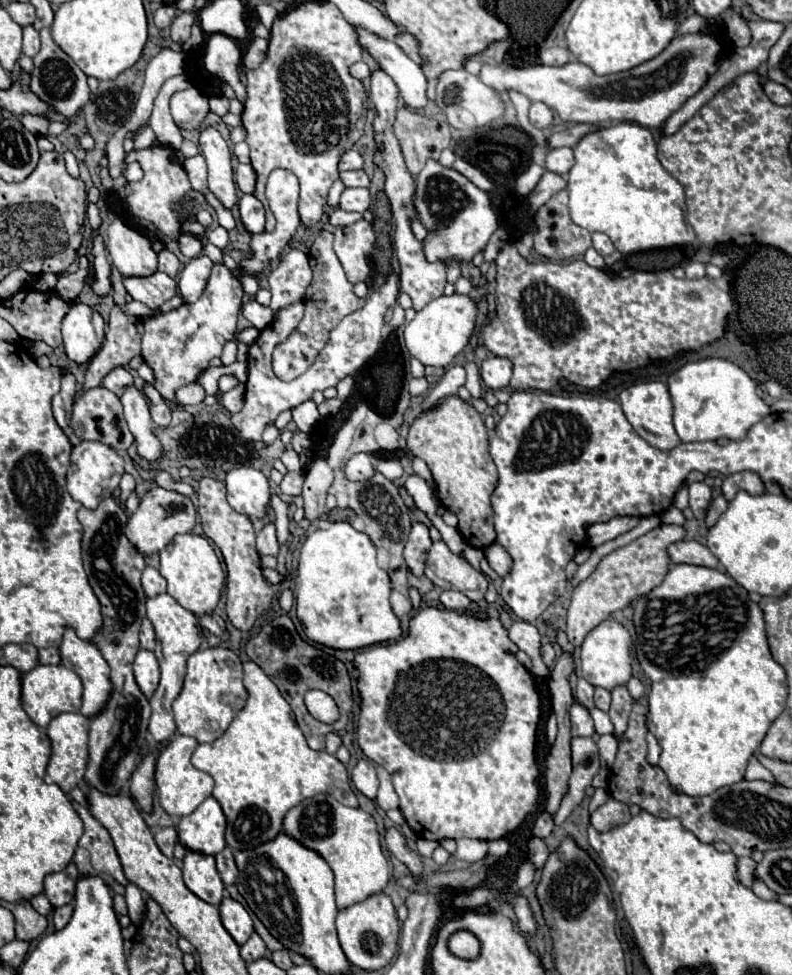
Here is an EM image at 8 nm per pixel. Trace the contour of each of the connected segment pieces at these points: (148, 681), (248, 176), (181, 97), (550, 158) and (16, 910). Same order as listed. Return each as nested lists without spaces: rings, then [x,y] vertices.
[[[139,651],[133,663],[133,671],[135,671],[139,689],[149,699],[159,685],[159,665],[157,665],[155,655],[151,651]]]
[[[238,164],[235,170],[235,182],[243,193],[253,193],[253,189],[255,189],[255,171],[253,171],[251,164]]]
[[[195,87],[177,91],[171,97],[171,115],[179,129],[185,129],[185,131],[199,129],[207,113],[209,113],[209,101]]]
[[[569,147],[551,149],[545,157],[545,169],[551,173],[557,173],[557,175],[567,175],[573,163],[575,163],[575,159],[573,159],[573,153]]]
[[[27,901],[23,903],[9,903],[9,911],[15,917],[15,933],[19,939],[33,941],[35,937],[41,937],[47,929],[47,919],[39,915]]]

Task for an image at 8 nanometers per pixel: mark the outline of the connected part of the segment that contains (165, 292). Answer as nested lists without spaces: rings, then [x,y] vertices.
[[[161,271],[149,277],[123,277],[123,285],[135,301],[145,303],[153,311],[159,311],[159,305],[177,293],[175,279]]]

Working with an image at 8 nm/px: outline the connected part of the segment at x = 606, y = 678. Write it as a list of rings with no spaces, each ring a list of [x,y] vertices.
[[[605,619],[593,631],[587,633],[585,641],[579,647],[579,659],[581,659],[583,677],[591,685],[605,687],[609,691],[617,685],[625,685],[631,677],[631,635],[629,631],[615,619]]]

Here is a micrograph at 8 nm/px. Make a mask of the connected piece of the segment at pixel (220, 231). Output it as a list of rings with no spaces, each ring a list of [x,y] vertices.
[[[217,225],[217,227],[209,229],[207,237],[209,237],[209,243],[217,245],[219,249],[225,249],[225,247],[227,247],[227,241],[229,241],[229,235],[227,235],[227,231],[225,231],[225,229],[221,227],[221,225]]]

